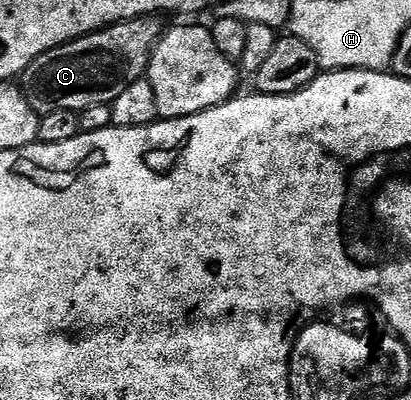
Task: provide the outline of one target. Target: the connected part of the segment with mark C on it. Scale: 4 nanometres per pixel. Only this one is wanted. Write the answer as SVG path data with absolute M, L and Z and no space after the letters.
M157 16L144 18L132 18L126 22L117 22L113 26L105 26L102 30L96 30L82 38L63 44L59 48L51 48L51 52L41 53L20 76L19 85L27 96L31 108L36 114L43 115L56 110L76 110L91 108L91 104L112 104L135 80L146 77L149 69L149 61L158 40L163 33L162 19Z

